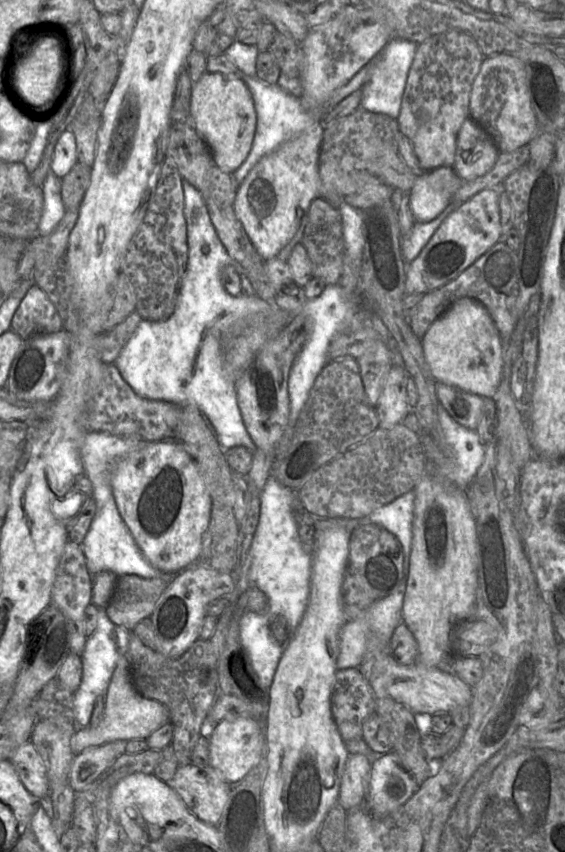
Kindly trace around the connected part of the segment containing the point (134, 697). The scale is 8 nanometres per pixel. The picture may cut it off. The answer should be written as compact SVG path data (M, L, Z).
M120 657L105 694L104 714L97 726L79 728L70 739L70 747L76 755L85 749L116 740L146 740L151 733L170 721L169 710L162 703L145 698L135 688L128 659Z

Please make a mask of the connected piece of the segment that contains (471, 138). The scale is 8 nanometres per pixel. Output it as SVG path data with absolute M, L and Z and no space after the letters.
M471 117L458 132L452 167L463 180L474 180L492 169L499 150L488 133Z

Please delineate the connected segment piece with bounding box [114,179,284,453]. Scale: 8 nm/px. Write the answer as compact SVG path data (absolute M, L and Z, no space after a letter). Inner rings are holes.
M182 179L182 187L183 187L183 193L184 193L184 216L185 216L186 224L187 224L188 264L187 264L184 278L180 286L175 310L173 314L164 321L155 322L155 321L149 321L149 320L142 319L141 322L138 324L138 327L136 328L133 335L127 341L125 346L122 348L121 352L119 353L118 357L116 358L114 362L114 365L119 370L123 379L128 383L128 385L133 389L133 391L136 394L138 394L139 396L148 398L148 399L162 400L162 401L170 402L177 406L193 405L197 407L204 414L207 421L211 425L212 429L215 432L217 440L223 449L229 449L235 446L243 446L254 453L257 447L250 439L245 429L244 423L242 421L242 417L241 417L241 414L238 408L238 404L237 404L237 399L236 399L235 380L233 380L232 376L228 372L228 366L226 365L224 361L224 350L227 345L227 341L230 341L232 339L232 332L234 331L234 328L243 328L242 326L245 326L245 321L249 316L251 315L269 315L272 312L278 312L278 310L280 311L284 311L284 310L279 309L274 304L264 301L263 299L259 298L255 294L254 295L241 294L238 296L231 296L230 294L228 294L225 291L221 283L221 280L220 280L220 271L222 267L226 265L234 266L235 269L238 271L239 276L241 273L244 273L244 271L242 270L240 265L233 258L229 256L224 245L222 244L221 240L219 239L213 227L213 224L211 222L210 215L208 213L206 204L202 198L201 193L185 179ZM204 244L208 244L210 247L210 251L207 255L204 255L202 253L202 246Z

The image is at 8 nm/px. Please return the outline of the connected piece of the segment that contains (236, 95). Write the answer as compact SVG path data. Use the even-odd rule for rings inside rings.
M205 72L192 86L190 113L198 134L208 145L214 164L223 172L233 173L247 158L256 130L256 110L245 82L236 74Z

